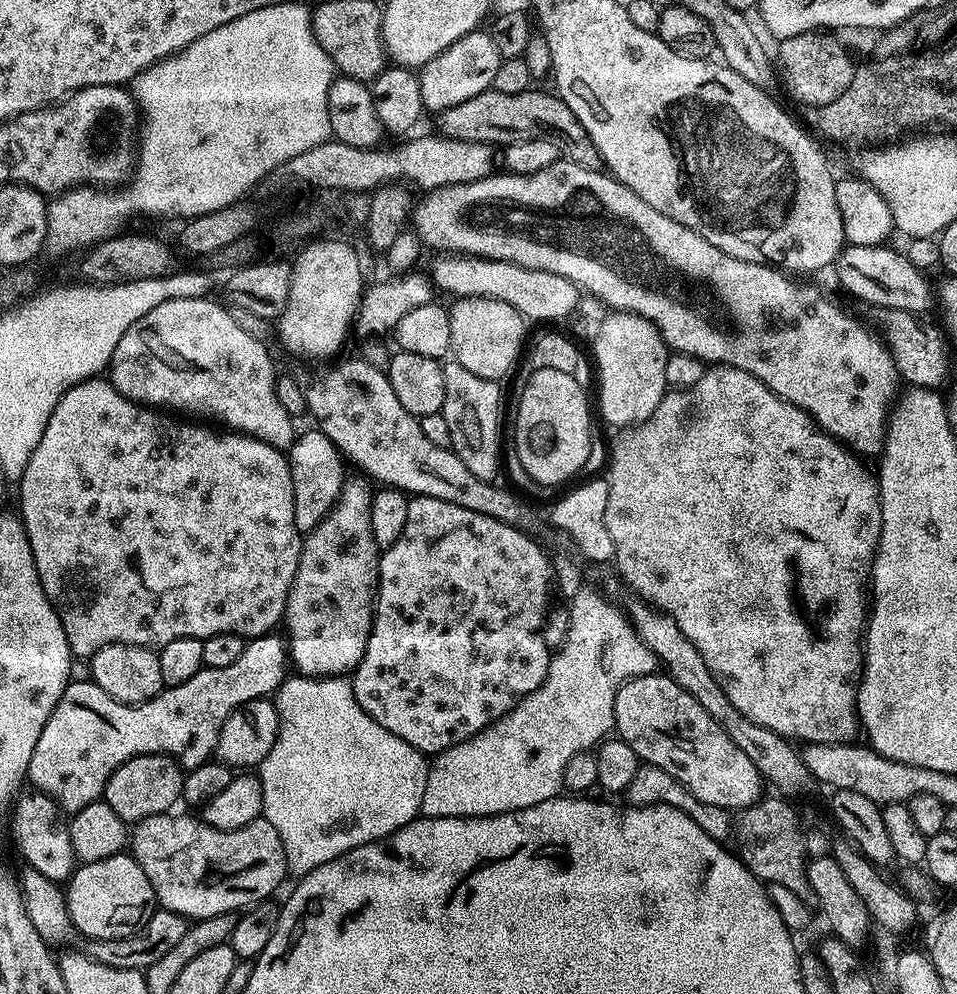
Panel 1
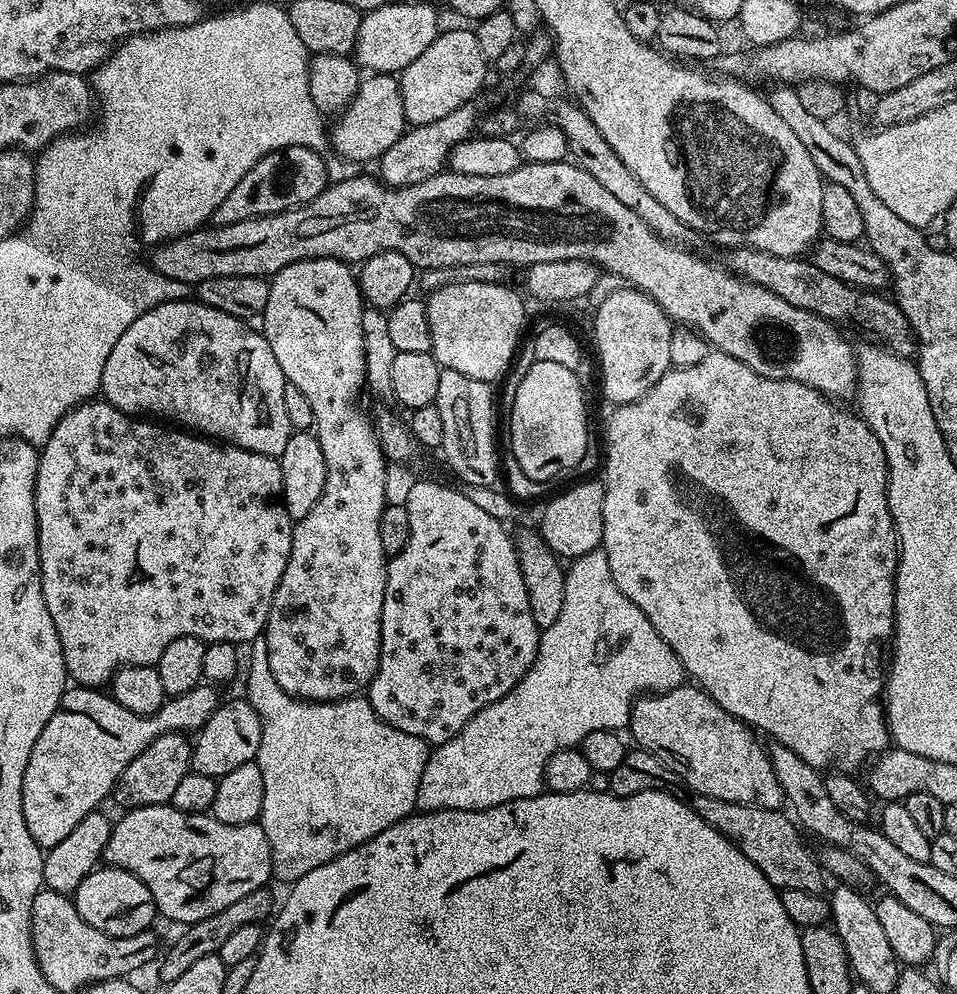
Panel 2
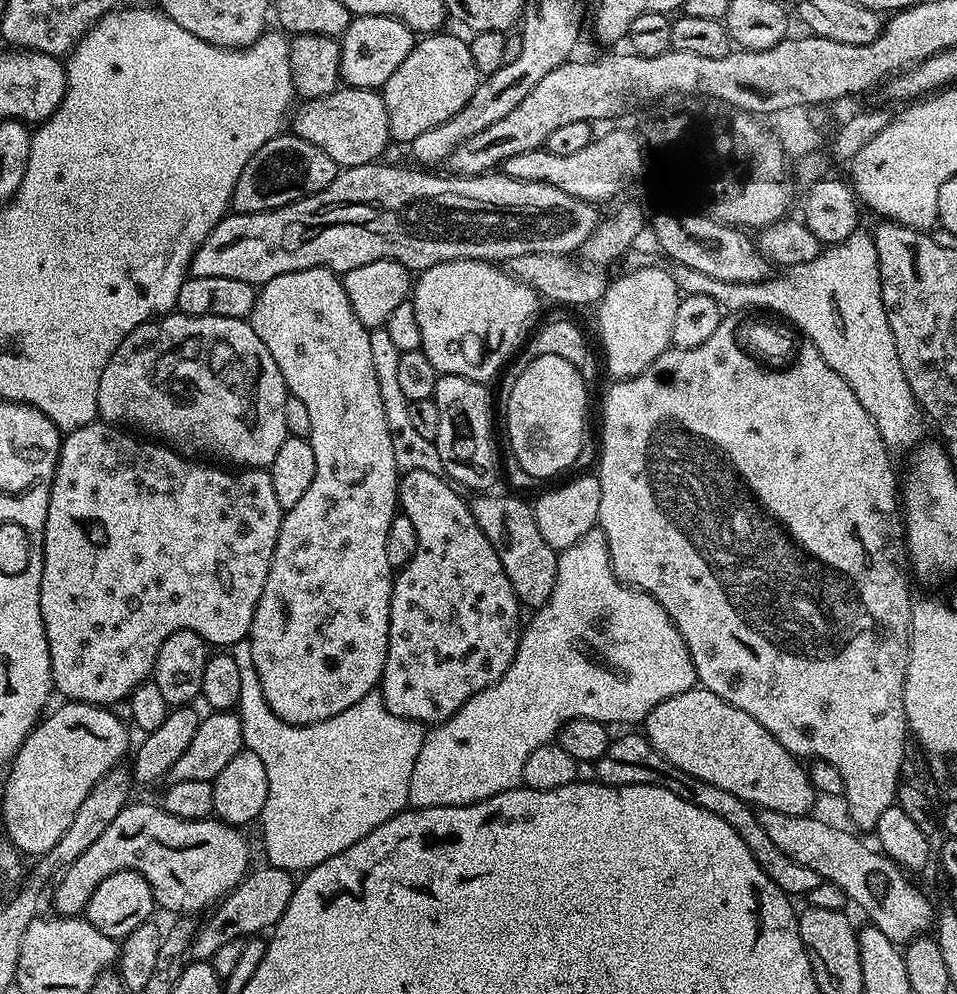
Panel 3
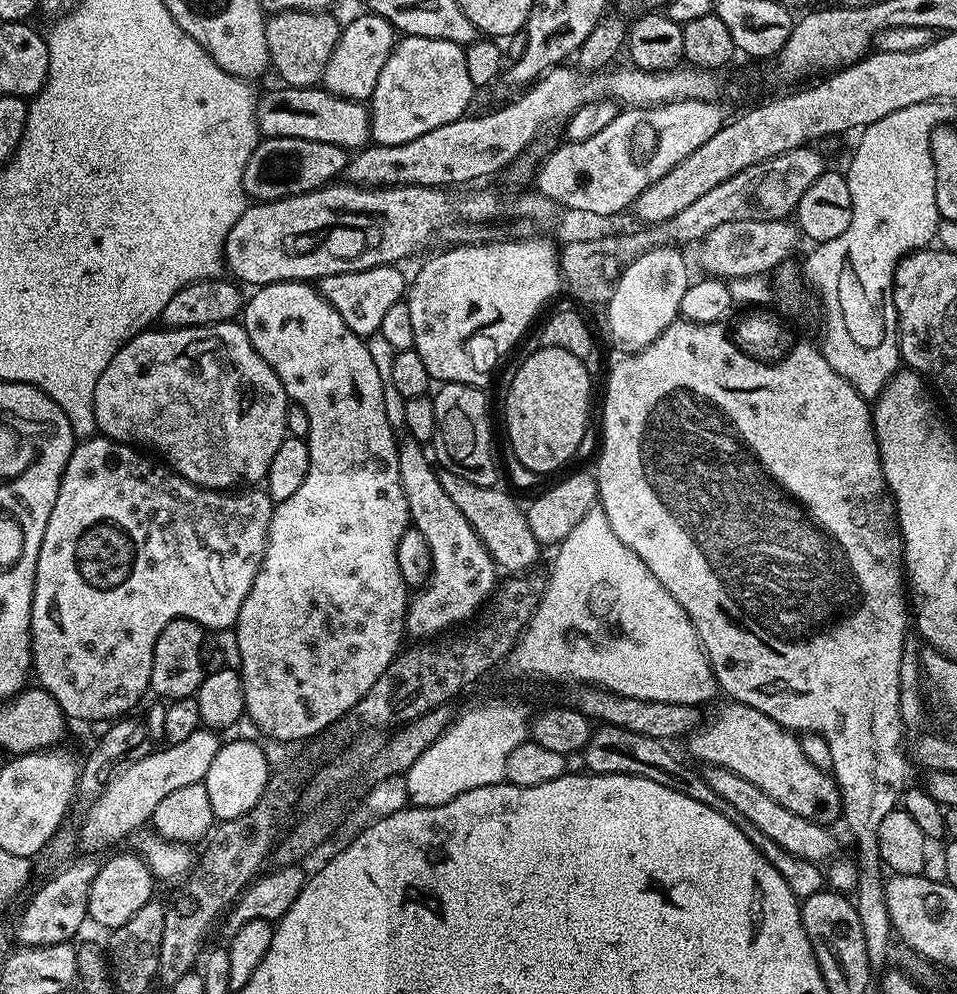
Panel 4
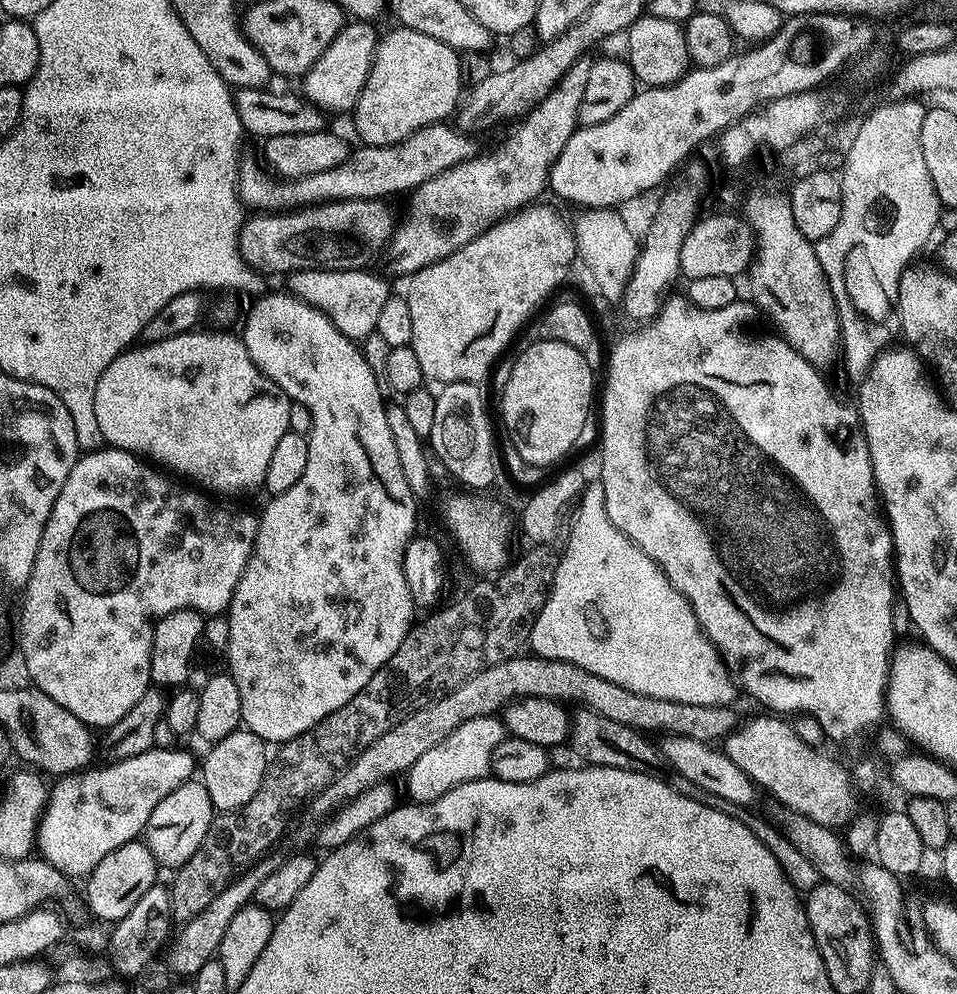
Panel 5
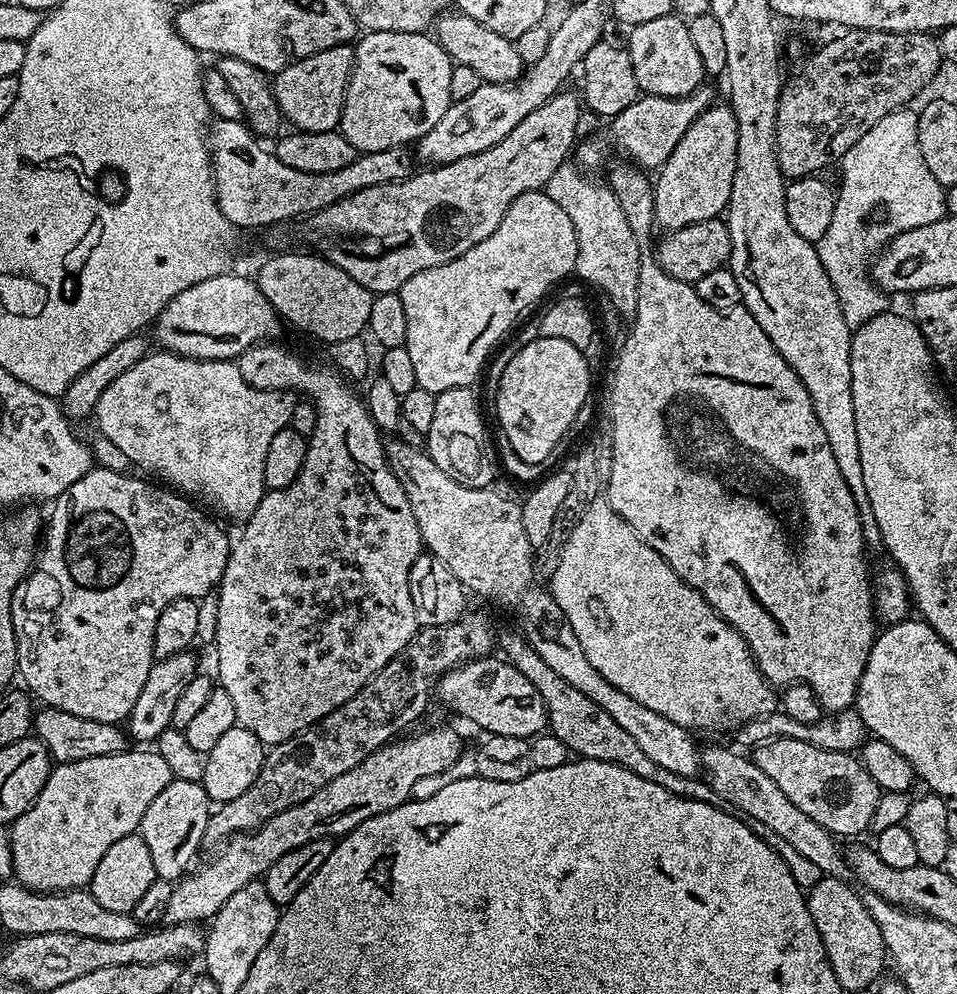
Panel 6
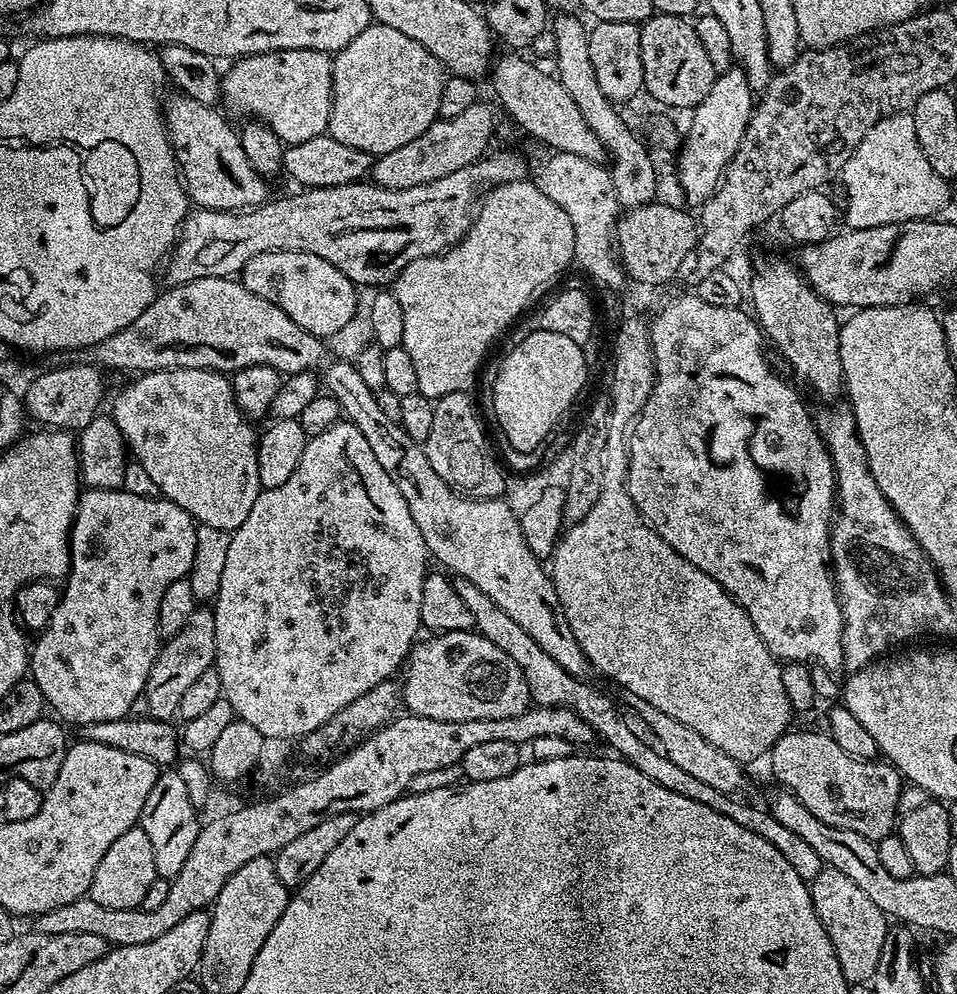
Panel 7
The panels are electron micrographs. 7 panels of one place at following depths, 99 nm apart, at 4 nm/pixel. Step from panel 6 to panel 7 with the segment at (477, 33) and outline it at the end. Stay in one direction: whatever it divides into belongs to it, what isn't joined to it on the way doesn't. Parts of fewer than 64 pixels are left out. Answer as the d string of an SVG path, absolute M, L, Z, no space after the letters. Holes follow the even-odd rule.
M520 54L508 55L512 56L504 56L501 60L499 57L490 68L490 81L492 80L492 88L500 99L499 107L508 111L509 118L526 135L549 144L549 149L576 154L592 163L601 163L606 156L604 146L597 134L587 126L577 103L570 98L570 93L562 86L562 82L551 71L548 73L535 68L531 59L523 60L520 57L523 55Z

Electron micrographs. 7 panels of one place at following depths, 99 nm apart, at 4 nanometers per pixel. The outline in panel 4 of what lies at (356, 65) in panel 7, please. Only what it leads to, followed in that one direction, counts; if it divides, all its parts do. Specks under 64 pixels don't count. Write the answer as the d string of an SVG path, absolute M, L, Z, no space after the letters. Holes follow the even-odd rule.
M401 35L392 48L370 101L371 139L382 146L410 142L438 126L461 119L469 111L474 89L466 71L464 48L442 38Z

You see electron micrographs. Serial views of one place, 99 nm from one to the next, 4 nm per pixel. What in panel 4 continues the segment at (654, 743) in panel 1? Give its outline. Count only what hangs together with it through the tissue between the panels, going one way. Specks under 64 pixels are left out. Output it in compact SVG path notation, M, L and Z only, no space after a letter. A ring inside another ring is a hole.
M735 702L725 705L708 725L697 727L687 737L689 754L696 760L706 760L707 765L730 770L746 778L746 782L754 782L758 790L770 794L786 810L802 814L802 818L825 826L831 825L831 820L839 821L842 816L840 786L825 769L814 766L802 754L799 739L774 722L774 718L762 714L762 710Z

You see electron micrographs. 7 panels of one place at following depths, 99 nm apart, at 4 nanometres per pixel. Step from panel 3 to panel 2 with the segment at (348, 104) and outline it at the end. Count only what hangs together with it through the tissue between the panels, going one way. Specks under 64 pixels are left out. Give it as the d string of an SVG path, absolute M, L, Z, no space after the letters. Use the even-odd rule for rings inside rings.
M378 72L363 77L358 86L358 94L350 102L350 106L335 117L330 128L330 148L348 160L379 161L380 156L406 131L406 121L402 110L402 94L400 81L395 75Z

